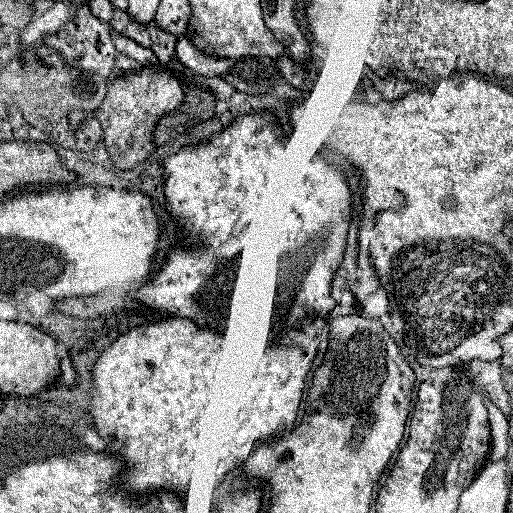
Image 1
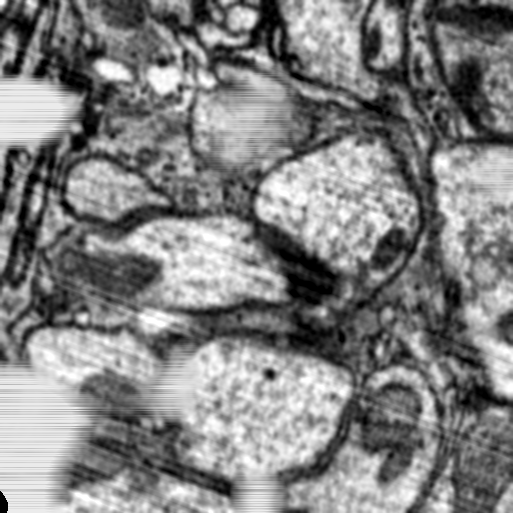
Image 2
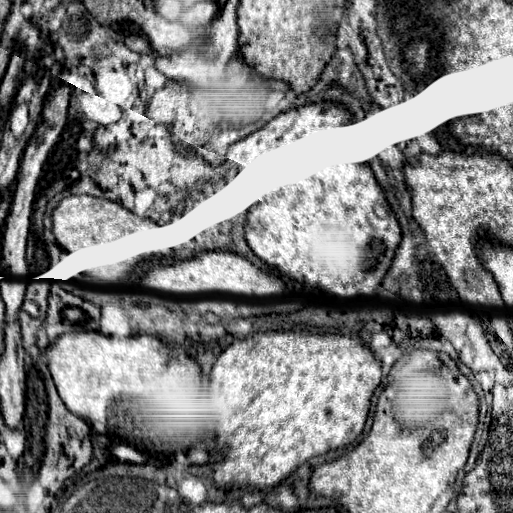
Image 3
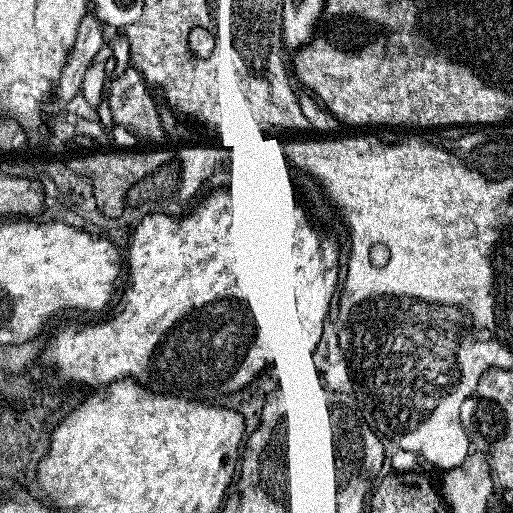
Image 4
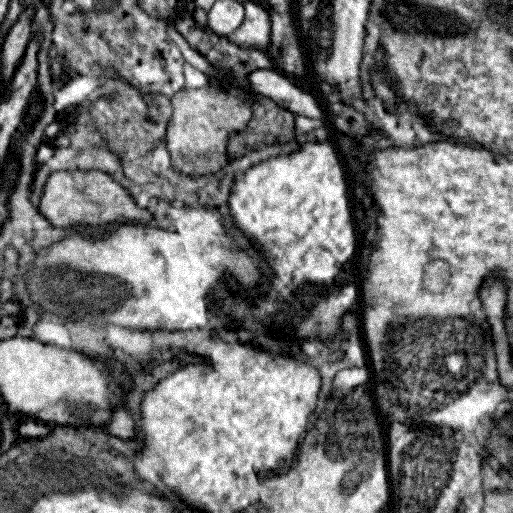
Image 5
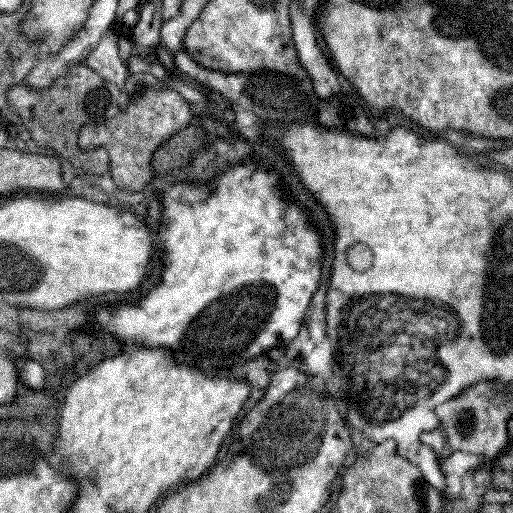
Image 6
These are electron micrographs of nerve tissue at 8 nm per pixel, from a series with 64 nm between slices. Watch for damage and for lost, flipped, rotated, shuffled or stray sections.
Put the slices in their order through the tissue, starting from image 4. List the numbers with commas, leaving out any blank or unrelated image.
4, 6, 1, 5, 2, 3

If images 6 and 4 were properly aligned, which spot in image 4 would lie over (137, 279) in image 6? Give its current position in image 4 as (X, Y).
(113, 299)

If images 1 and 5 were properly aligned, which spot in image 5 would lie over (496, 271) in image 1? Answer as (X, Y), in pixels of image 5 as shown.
(473, 351)

